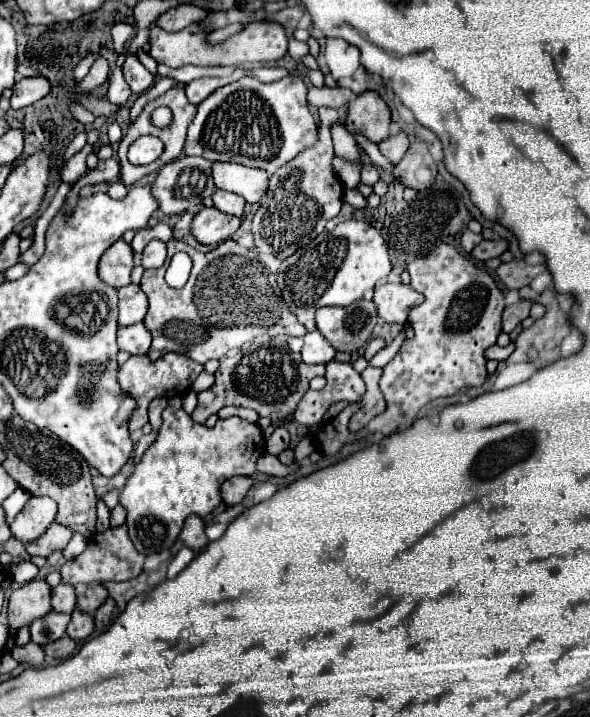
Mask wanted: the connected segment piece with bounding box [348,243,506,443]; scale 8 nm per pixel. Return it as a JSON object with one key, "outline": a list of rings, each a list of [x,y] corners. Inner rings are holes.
{"outline":[[[448,243],[438,245],[426,257],[410,261],[408,273],[412,277],[410,287],[426,297],[408,317],[414,339],[406,339],[398,355],[384,367],[380,389],[388,405],[386,413],[372,419],[368,427],[356,433],[356,439],[348,439],[350,443],[360,441],[374,431],[390,435],[400,423],[414,421],[426,403],[438,397],[456,395],[468,387],[480,387],[488,377],[484,351],[496,343],[496,337],[502,331],[502,311],[506,307],[504,293],[498,289],[496,281],[488,271],[476,267]]]}

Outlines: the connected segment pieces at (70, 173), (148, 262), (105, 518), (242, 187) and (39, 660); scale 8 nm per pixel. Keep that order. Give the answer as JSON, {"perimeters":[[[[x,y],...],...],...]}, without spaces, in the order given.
{"perimeters":[[[[86,144],[82,151],[78,152],[66,163],[66,167],[60,171],[63,182],[73,183],[80,178],[87,169],[86,158],[93,152],[93,145]]],[[[150,241],[142,251],[142,267],[144,269],[158,269],[166,261],[166,243]]],[[[100,499],[98,501],[98,523],[96,523],[96,531],[104,531],[110,527],[110,509],[106,507],[106,503]]],[[[216,161],[212,165],[212,177],[218,189],[236,193],[248,203],[258,203],[268,189],[268,173],[238,163]]],[[[26,643],[26,645],[16,645],[12,649],[12,657],[18,661],[18,663],[28,663],[32,667],[38,667],[44,663],[44,649],[36,643]]]]}

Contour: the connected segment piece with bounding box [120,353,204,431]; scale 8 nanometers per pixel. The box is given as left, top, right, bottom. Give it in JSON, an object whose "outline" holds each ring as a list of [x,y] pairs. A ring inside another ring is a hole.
{"outline":[[[166,353],[156,361],[150,361],[148,355],[136,355],[130,357],[124,365],[120,365],[120,385],[126,393],[132,393],[132,397],[136,397],[138,407],[136,413],[132,413],[130,419],[130,431],[142,429],[148,423],[148,405],[150,401],[154,401],[156,397],[178,397],[184,395],[186,389],[190,389],[190,385],[194,383],[194,379],[202,373],[202,365],[196,363],[194,359],[190,359],[188,355],[182,353]]]}

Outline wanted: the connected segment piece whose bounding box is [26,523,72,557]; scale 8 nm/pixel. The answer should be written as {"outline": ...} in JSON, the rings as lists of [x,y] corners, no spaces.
{"outline":[[[52,523],[42,537],[38,537],[38,539],[32,541],[32,543],[26,543],[26,551],[28,551],[28,555],[32,555],[32,557],[34,557],[34,555],[48,557],[52,551],[64,549],[64,547],[68,545],[70,537],[72,537],[72,531],[70,531],[68,527],[64,527],[64,525],[60,525],[60,523]]]}

